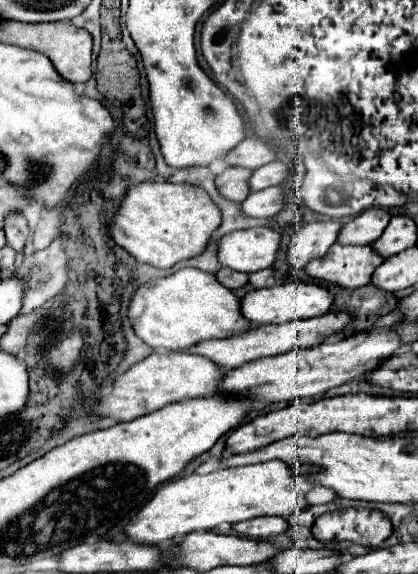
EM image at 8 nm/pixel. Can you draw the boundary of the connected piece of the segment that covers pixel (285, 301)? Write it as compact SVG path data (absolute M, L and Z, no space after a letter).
M290 282L282 286L270 286L270 288L260 288L248 292L240 300L240 312L246 316L246 320L254 324L282 324L282 322L292 322L292 320L306 320L314 316L322 316L330 310L334 304L334 296L324 290L318 284L310 282Z

